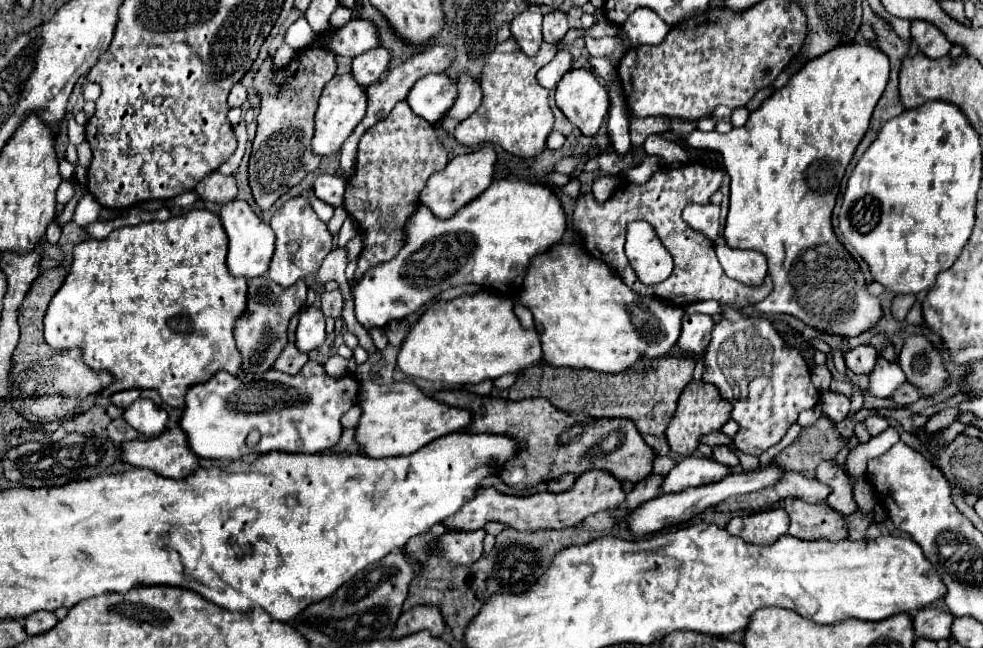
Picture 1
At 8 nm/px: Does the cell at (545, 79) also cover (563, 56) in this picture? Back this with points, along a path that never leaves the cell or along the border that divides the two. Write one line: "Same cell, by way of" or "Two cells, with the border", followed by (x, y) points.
Same cell, by way of (557, 66)

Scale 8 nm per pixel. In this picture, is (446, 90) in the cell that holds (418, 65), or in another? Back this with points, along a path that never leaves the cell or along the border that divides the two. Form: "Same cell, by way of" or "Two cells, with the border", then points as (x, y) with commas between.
Two cells, with the border (407, 100), (408, 93), (412, 90), (412, 87), (414, 87), (414, 85), (422, 77), (425, 77), (426, 75), (432, 73), (441, 73), (448, 71)

